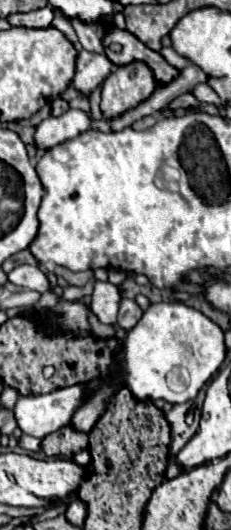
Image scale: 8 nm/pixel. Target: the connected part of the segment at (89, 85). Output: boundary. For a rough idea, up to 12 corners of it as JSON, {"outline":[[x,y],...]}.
{"outline":[[82,50],[72,86],[88,96],[112,72],[106,54]]}

